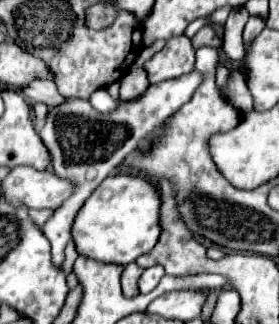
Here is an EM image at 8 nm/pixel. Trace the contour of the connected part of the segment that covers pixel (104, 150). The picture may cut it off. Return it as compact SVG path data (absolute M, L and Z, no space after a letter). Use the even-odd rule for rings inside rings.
M189 72L185 76L149 86L145 94L119 104L107 114L97 112L89 104L89 100L75 98L65 98L65 104L57 104L49 110L39 136L53 156L53 172L73 184L73 194L53 212L53 216L41 228L41 232L51 242L51 260L55 266L63 264L63 250L71 240L71 224L81 204L105 180L105 176L109 176L109 172L123 162L127 154L131 154L141 142L145 142L153 130L157 130L177 108L181 108L181 104L185 104L193 96L199 84L201 74Z

